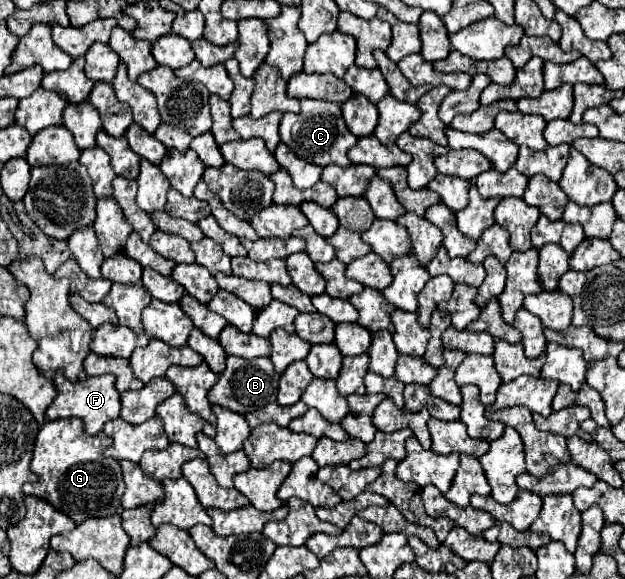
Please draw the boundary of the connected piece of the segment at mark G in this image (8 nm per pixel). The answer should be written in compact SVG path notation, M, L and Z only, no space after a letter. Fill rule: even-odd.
M70 417L60 421L46 421L40 429L34 445L34 457L30 469L38 475L36 483L26 483L24 493L42 497L56 509L66 513L76 523L88 517L108 517L122 511L120 499L124 493L124 481L120 463L104 457L106 447L112 439L104 433L88 435L82 419Z

